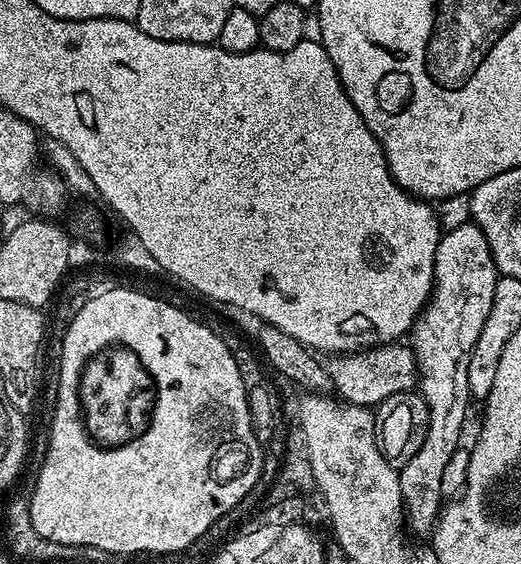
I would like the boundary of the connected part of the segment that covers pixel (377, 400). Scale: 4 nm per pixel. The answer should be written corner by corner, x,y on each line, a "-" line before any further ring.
401,342
381,344
332,357
326,367
336,395
345,403
374,407
397,393
412,391
419,378
417,360
412,347
403,345

